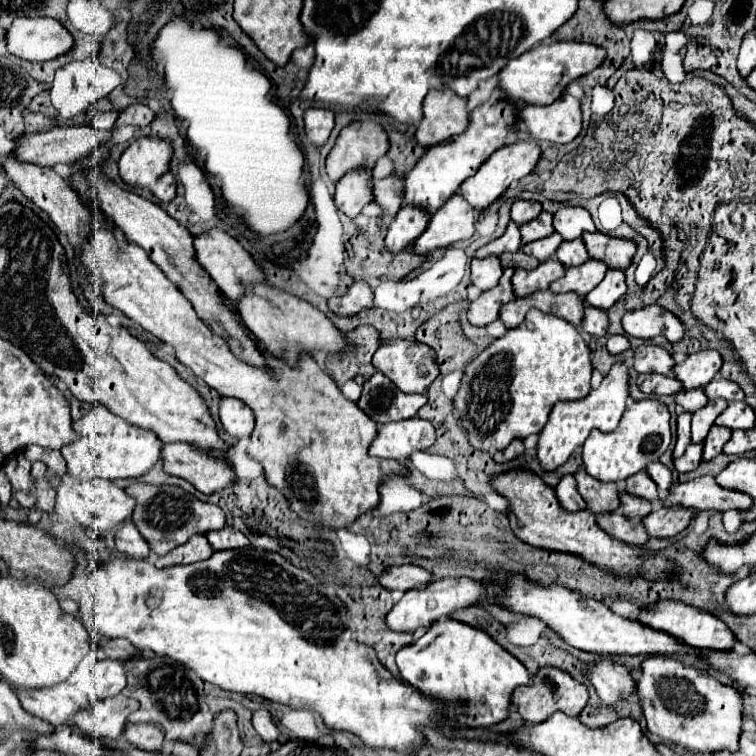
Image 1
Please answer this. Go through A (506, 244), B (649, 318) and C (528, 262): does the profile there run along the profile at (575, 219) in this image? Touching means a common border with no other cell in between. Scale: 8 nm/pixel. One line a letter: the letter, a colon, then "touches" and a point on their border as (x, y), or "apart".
A: apart
B: apart
C: apart

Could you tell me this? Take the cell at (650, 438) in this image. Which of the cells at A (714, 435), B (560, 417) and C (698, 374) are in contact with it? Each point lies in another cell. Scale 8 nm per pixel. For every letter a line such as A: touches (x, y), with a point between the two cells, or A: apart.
A: apart
B: touches (602, 431)
C: apart

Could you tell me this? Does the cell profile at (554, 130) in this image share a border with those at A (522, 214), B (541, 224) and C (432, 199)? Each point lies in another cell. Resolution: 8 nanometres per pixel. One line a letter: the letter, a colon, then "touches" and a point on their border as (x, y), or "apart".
A: apart
B: apart
C: touches (521, 114)

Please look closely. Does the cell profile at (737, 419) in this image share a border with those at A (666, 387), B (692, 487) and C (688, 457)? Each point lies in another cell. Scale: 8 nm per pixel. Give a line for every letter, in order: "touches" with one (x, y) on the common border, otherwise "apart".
A: apart
B: apart
C: apart

